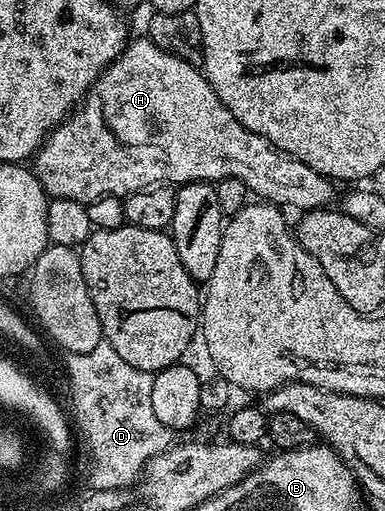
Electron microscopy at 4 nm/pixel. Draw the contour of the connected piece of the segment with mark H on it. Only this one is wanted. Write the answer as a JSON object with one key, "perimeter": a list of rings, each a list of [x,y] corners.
{"perimeter":[[[141,36],[127,41],[117,60],[107,66],[92,87],[92,98],[98,101],[98,114],[104,125],[110,129],[110,134],[122,146],[128,149],[146,151],[142,159],[118,158],[114,162],[114,170],[118,174],[130,174],[139,170],[142,174],[150,174],[149,181],[154,184],[185,184],[187,182],[217,183],[220,178],[235,178],[244,180],[250,189],[251,195],[265,200],[270,204],[277,204],[286,208],[286,205],[295,206],[298,212],[321,210],[329,207],[334,198],[335,183],[325,178],[320,172],[308,168],[291,154],[278,150],[268,140],[259,134],[251,134],[224,108],[216,92],[208,84],[206,75],[195,63],[185,62],[164,52],[151,42],[149,37]]]}

